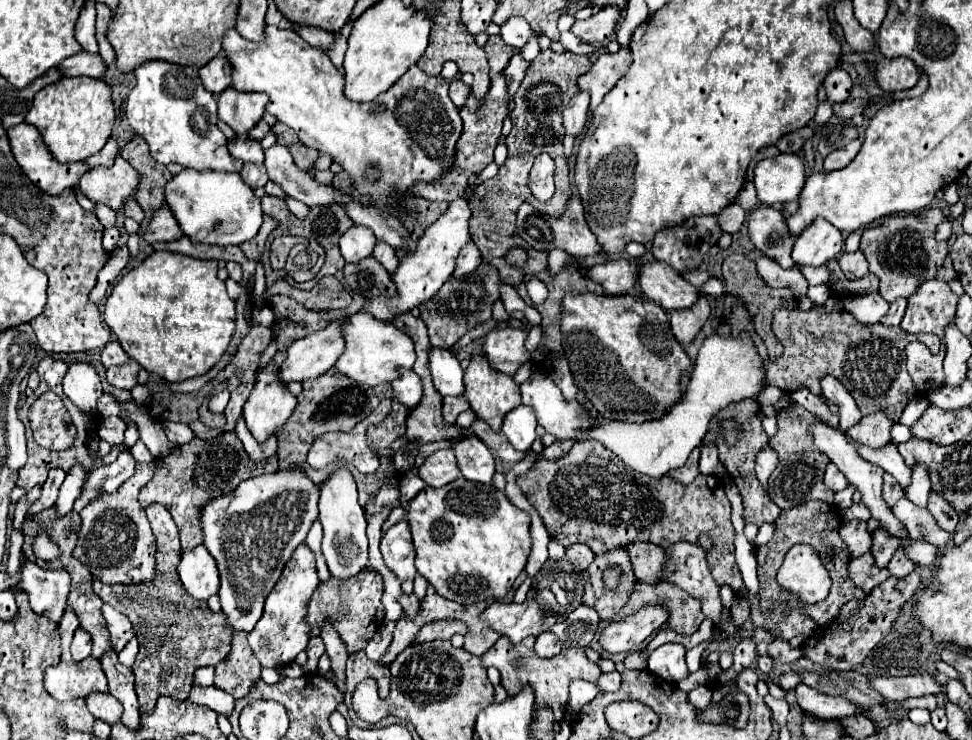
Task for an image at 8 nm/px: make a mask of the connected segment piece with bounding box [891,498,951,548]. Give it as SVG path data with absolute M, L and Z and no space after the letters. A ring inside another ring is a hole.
M901 498L891 510L905 524L911 540L931 542L937 548L943 548L947 544L951 534L945 532L943 528L939 528L937 520L933 518L933 514L927 508L919 508L913 502L909 502L907 498Z

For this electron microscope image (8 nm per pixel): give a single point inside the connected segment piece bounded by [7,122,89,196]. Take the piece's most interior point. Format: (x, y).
(27, 146)

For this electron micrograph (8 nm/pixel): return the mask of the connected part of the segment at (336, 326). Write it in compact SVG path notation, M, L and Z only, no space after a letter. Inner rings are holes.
M345 314L345 316L341 316L341 318L333 320L333 322L329 322L323 330L313 332L313 334L305 336L305 338L299 338L299 340L295 340L295 342L291 344L291 348L287 350L287 358L285 358L285 362L281 364L281 374L279 374L279 376L281 376L283 382L297 380L297 382L289 382L289 384L287 384L287 388L289 388L289 392L291 392L293 396L297 396L297 394L301 392L301 384L299 384L299 382L303 382L305 378L317 378L317 376L325 374L329 368L335 366L337 358L339 358L339 356L343 354L343 350L345 350L343 326L347 324L347 320L349 320L349 314Z

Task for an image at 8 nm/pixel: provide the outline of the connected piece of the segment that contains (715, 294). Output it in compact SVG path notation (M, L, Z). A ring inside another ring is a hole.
M709 278L709 280L703 284L701 292L703 292L705 296L711 296L711 298L721 298L723 288L725 288L725 286L723 286L721 280L717 280L717 278Z

